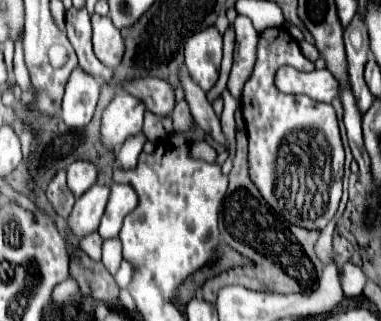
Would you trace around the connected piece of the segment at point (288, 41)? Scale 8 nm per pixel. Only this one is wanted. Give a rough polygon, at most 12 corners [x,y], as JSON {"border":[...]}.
{"border":[[284,28],[260,34],[242,94],[250,180],[322,230],[342,196],[332,104],[280,92],[314,70]]}

